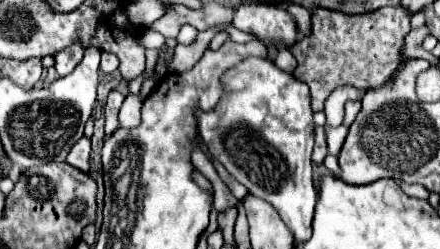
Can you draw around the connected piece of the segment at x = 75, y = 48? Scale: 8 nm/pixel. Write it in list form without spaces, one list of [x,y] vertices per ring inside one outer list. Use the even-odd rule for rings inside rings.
[[[73,43],[71,47],[65,47],[55,55],[55,69],[59,75],[69,75],[81,59],[83,59],[83,47],[79,43]]]

